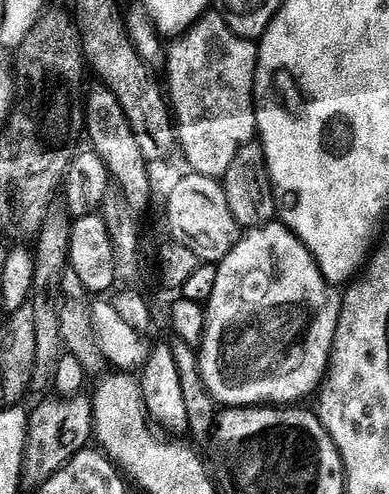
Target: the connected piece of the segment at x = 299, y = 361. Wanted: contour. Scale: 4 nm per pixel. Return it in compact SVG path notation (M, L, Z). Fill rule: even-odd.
M274 220L266 226L245 230L238 237L233 251L219 263L214 294L207 302L210 311L225 310L226 316L233 321L234 332L241 334L241 343L237 346L237 354L241 358L235 359L233 366L241 370L242 382L233 383L225 375L225 362L217 355L225 346L224 336L206 337L203 350L213 355L210 358L202 357L199 365L201 379L214 399L225 408L257 408L262 404L297 404L313 389L314 393L322 385L329 368L329 358L333 355L342 299L337 290L338 287L325 278L303 240L284 222Z

